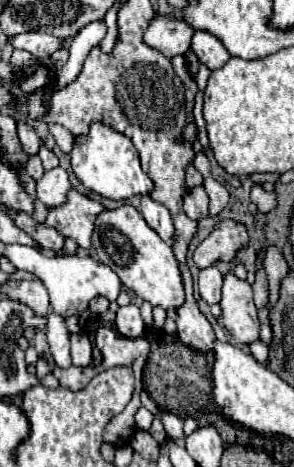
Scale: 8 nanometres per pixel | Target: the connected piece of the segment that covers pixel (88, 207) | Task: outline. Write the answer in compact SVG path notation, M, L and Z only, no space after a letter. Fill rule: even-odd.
M78 191L68 193L68 201L62 207L50 209L46 217L46 225L54 227L64 237L70 237L78 243L78 247L92 247L94 221L104 211L104 205L88 199Z

